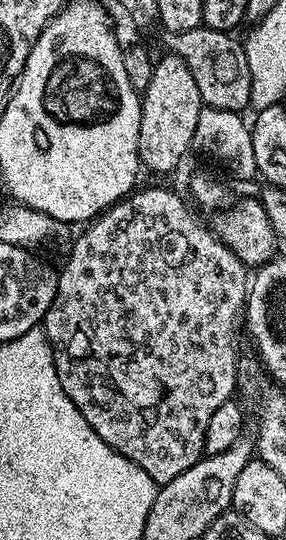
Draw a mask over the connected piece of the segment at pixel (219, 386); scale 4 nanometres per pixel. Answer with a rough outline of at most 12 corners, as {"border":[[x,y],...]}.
{"border":[[168,188],[100,213],[42,327],[157,486],[237,391],[250,272]]}

